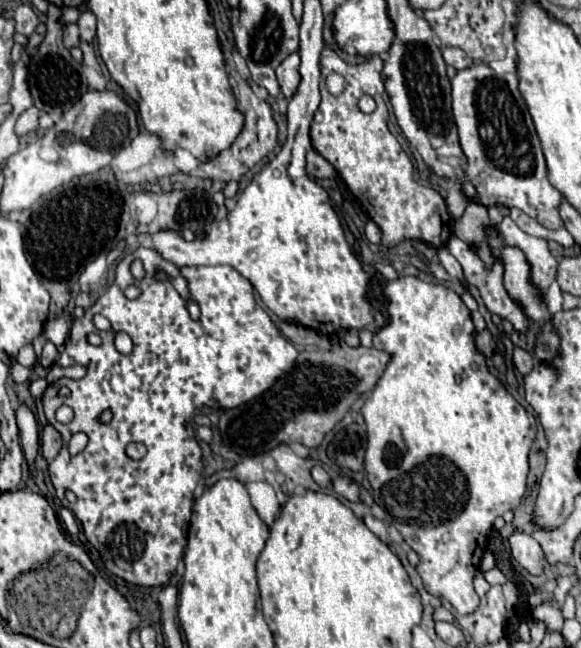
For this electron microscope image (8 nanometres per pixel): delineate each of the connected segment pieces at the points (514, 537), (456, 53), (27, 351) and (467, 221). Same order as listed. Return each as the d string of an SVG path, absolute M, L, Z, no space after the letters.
M514 530L508 538L510 542L510 548L512 548L512 556L514 560L524 568L528 570L530 574L542 574L542 568L544 568L544 552L540 548L540 544L526 532L518 532Z
M444 46L444 48L440 48L440 50L442 50L442 56L444 56L446 64L448 64L448 66L454 66L456 70L466 68L468 64L472 64L472 60L464 54L464 50L460 50L460 48L456 48L456 46Z
M26 344L24 348L20 348L20 352L16 356L16 362L20 362L22 366L32 366L36 362L36 354L34 354L32 344Z
M470 202L464 216L456 220L454 234L470 246L478 246L484 240L484 226L488 222L488 212L482 204Z

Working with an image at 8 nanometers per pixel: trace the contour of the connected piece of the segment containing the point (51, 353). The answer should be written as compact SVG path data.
M46 342L46 346L44 346L44 352L42 352L42 356L40 356L40 362L42 362L42 366L44 366L44 368L50 368L50 366L54 364L56 356L58 356L58 348L56 348L52 342Z

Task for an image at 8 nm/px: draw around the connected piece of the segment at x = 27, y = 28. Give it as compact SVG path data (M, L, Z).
M18 4L16 6L16 10L14 10L14 26L16 26L16 32L20 32L24 36L30 36L36 30L38 16L32 10L32 6L28 6L28 4Z

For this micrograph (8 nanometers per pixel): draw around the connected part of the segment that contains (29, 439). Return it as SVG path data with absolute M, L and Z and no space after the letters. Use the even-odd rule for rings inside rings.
M20 406L16 410L16 418L18 418L18 430L20 430L20 444L22 444L22 452L24 458L28 460L28 464L34 462L34 458L38 456L38 426L34 420L34 414L26 408Z

